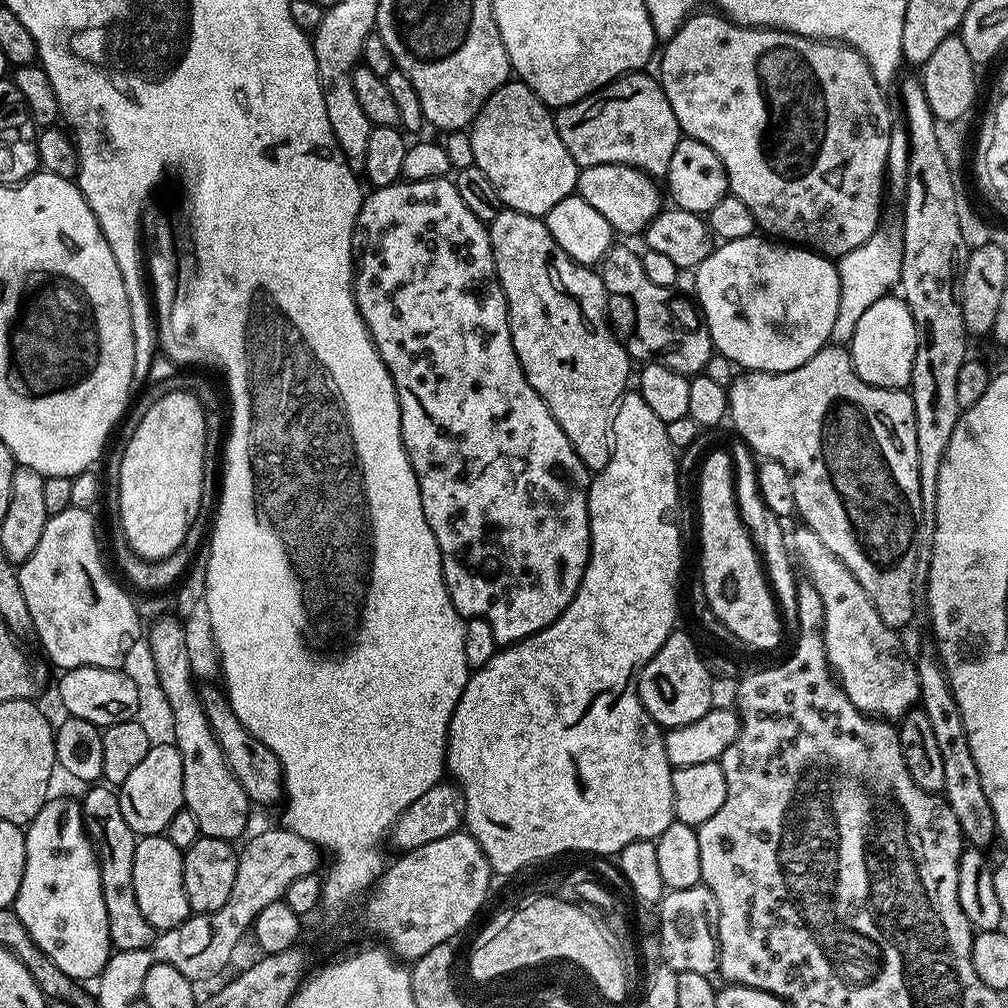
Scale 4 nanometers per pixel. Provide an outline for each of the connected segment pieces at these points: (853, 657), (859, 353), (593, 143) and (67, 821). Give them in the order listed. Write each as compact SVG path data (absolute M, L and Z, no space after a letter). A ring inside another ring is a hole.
M800 526L793 536L791 533L790 548L802 576L804 571L803 579L812 584L814 590L818 590L818 598L822 598L824 645L828 664L840 682L840 689L859 712L889 722L899 721L920 702L916 666L913 657L904 653L901 633L878 618L878 610L874 610L866 590L858 586L858 578L850 574L847 566L828 549L822 538L818 538L818 534L814 534L814 530Z
M896 294L883 296L858 322L852 331L850 355L852 369L858 378L879 388L907 389L912 383L912 367L916 357L916 323L908 304Z
M644 70L627 73L593 92L591 96L576 104L568 104L555 113L558 134L577 165L629 164L641 168L653 178L667 177L670 158L682 139L682 133L678 118L674 118L674 110L670 110L666 94L660 89L659 79L655 75L647 76L646 73Z
M49 798L38 810L38 814L26 826L24 834L26 866L22 874L22 886L14 901L14 911L26 926L30 938L72 980L77 982L95 981L106 966L114 949L110 942L110 922L106 922L106 901L102 899L102 878L100 864L96 861L96 850L84 829L84 815L80 800L56 800Z

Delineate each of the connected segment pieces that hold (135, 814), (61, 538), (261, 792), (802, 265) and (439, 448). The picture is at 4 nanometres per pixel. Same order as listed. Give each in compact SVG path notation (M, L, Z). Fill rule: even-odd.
M153 743L151 750L138 762L138 766L118 786L122 818L126 818L126 826L141 836L158 836L167 829L170 818L184 808L184 791L182 790L182 758L178 754L175 743Z
M70 507L62 510L58 514L49 516L46 522L46 530L42 530L42 539L38 542L38 546L34 549L34 554L30 554L30 558L26 558L24 563L18 568L18 582L22 586L22 594L26 597L26 607L30 610L30 618L34 618L34 626L36 627L36 640L38 644L44 647L44 652L60 667L60 670L69 668L115 668L119 669L120 664L128 656L128 651L136 644L136 639L141 639L142 628L140 632L140 616L136 613L136 608L132 605L132 600L126 593L120 589L121 581L108 573L108 568L104 565L104 560L100 557L100 544L96 541L96 520L92 517L93 513L86 508Z
M219 687L216 688L203 689L202 699L210 730L214 730L214 738L218 738L218 746L226 758L226 766L230 766L230 774L238 778L238 786L242 786L253 805L279 805L284 796L284 775L274 750L270 750L270 746L254 738L254 734L250 734L250 730L242 726L242 722L230 706L227 695Z
M753 234L737 240L725 240L719 246L713 247L711 254L702 263L696 265L695 271L694 300L696 296L697 301L695 300L695 303L702 313L707 339L710 344L713 344L713 349L732 361L733 365L749 372L763 372L765 374L789 372L806 362L810 362L810 358L814 358L814 354L818 354L818 350L829 343L840 305L840 269L829 257L804 246L785 246L783 243L773 242L763 235Z
M448 178L397 182L375 189L371 194L373 196L363 197L358 231L354 236L356 308L372 336L376 353L382 358L396 387L396 397L400 403L402 442L418 482L422 514L426 514L426 522L430 530L434 530L434 538L438 542L444 585L458 615L490 622L490 630L494 630L497 645L517 644L519 640L525 640L554 623L564 613L568 603L576 597L588 565L588 555L592 552L592 535L588 525L590 473L578 458L574 446L570 446L562 426L558 426L534 386L530 386L518 362L508 325L508 303L496 276L496 263L485 221L470 214L470 206L462 202L455 183Z

